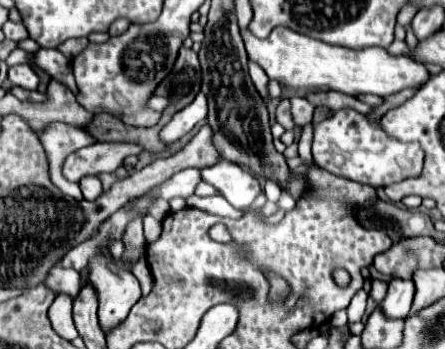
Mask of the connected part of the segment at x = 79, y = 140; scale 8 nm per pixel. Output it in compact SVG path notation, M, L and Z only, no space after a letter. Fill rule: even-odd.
M53 121L47 123L41 131L39 131L39 141L45 147L45 153L49 157L49 165L51 165L51 181L55 187L59 187L65 195L73 197L73 199L83 199L81 189L77 183L69 183L63 175L61 175L61 165L65 161L65 157L81 147L87 147L91 143L95 143L95 139L85 133L79 127L73 127L69 123L61 123L61 121Z

